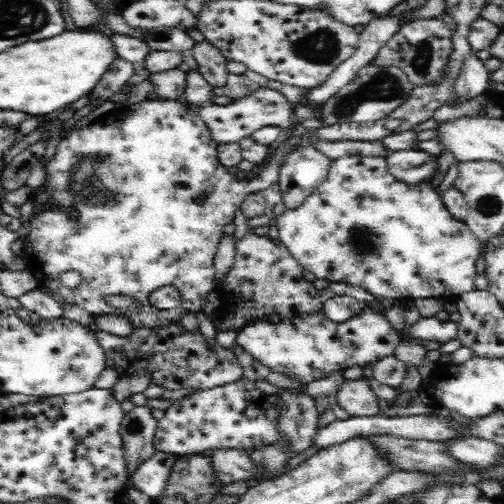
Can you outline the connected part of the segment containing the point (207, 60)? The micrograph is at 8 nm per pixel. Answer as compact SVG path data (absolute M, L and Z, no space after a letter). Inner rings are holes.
M205 40L194 46L192 56L196 60L197 71L208 84L211 86L224 85L228 74L226 64L228 64L229 60L226 60Z

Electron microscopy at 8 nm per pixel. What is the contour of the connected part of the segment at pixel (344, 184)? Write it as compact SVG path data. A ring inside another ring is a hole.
M348 156L331 161L328 178L321 182L294 210L285 210L277 220L279 236L282 246L294 258L302 269L311 272L316 279L325 279L327 282L344 282L351 286L361 287L366 293L378 299L393 299L397 302L402 299L424 298L457 298L460 294L475 290L477 272L476 263L481 254L480 243L474 233L466 226L465 221L452 217L446 209L442 195L436 191L436 182L431 180L406 183L396 179L388 168L387 159L360 158Z

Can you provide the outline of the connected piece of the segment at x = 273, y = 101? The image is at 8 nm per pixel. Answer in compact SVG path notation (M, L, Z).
M258 87L252 94L246 95L226 105L204 104L197 108L202 120L212 131L217 143L238 142L243 136L251 135L260 128L280 126L286 128L290 124L292 105L286 96L269 87Z

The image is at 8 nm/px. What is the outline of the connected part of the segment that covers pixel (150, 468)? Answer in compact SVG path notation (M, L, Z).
M155 452L129 474L129 484L153 499L164 488L169 470L178 458L175 454Z

